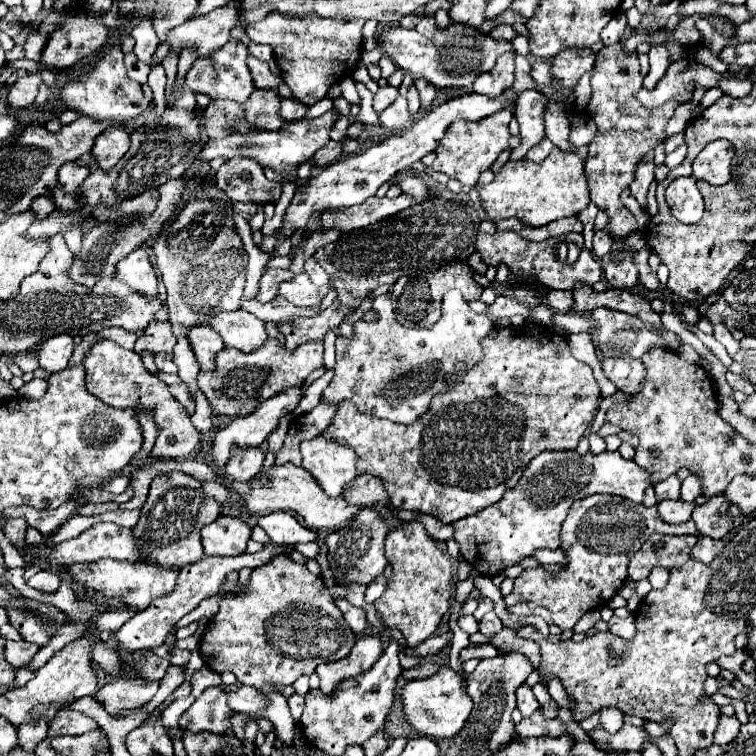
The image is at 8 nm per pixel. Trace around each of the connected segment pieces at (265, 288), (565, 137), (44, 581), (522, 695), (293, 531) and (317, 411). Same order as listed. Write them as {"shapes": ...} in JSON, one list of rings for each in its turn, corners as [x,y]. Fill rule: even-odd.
{"shapes":[[[[268,268],[260,278],[256,298],[260,302],[264,302],[264,296],[274,296],[276,294],[276,288],[278,288],[280,282],[286,282],[286,280],[292,280],[292,278],[294,278],[294,274],[290,270],[272,270],[272,268]]],[[[550,100],[548,102],[548,112],[546,112],[546,138],[552,140],[560,150],[564,152],[574,152],[580,156],[582,164],[588,158],[588,146],[572,146],[569,140],[570,125],[566,118],[562,102]]],[[[40,570],[36,576],[28,580],[28,586],[40,590],[40,592],[56,592],[60,586],[60,574],[50,570]]],[[[522,684],[518,690],[516,690],[516,696],[518,696],[518,710],[522,712],[524,718],[528,718],[532,712],[538,710],[538,702],[532,694],[532,688],[528,688],[526,684]]],[[[272,512],[258,520],[258,526],[270,536],[274,544],[294,546],[298,542],[312,542],[318,538],[316,530],[308,530],[288,512]]],[[[318,404],[312,412],[308,414],[302,414],[298,418],[292,420],[290,424],[290,430],[286,434],[286,440],[284,440],[284,446],[280,448],[280,452],[276,454],[276,464],[284,464],[284,462],[292,462],[292,464],[300,464],[300,442],[302,440],[310,440],[310,438],[316,438],[324,426],[330,424],[332,416],[336,414],[336,406],[328,406],[328,404]]]]}

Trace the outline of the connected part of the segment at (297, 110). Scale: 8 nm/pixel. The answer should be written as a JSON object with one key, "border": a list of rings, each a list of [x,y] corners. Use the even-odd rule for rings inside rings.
{"border":[[[283,98],[279,114],[286,122],[292,122],[292,120],[300,120],[304,118],[308,112],[308,106],[306,104],[300,104],[298,100]]]}

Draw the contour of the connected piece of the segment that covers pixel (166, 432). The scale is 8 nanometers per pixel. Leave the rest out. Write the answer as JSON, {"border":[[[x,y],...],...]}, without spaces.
{"border":[[[100,340],[86,352],[86,358],[82,364],[86,370],[88,392],[100,398],[102,402],[116,408],[126,408],[126,406],[134,408],[136,402],[142,402],[148,410],[152,410],[152,416],[158,422],[158,430],[160,430],[152,456],[164,458],[164,460],[178,460],[178,458],[186,458],[200,444],[202,434],[192,426],[186,408],[172,398],[164,382],[160,382],[154,374],[146,372],[142,358],[136,352],[124,350],[116,342]]]}

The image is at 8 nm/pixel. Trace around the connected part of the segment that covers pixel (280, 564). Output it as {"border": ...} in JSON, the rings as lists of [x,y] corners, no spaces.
{"border":[[[276,556],[272,564],[266,564],[264,568],[256,568],[250,574],[248,592],[236,594],[236,596],[224,596],[220,602],[220,612],[210,618],[204,638],[200,640],[200,656],[208,668],[214,672],[234,672],[238,682],[244,686],[260,688],[270,700],[266,708],[258,712],[258,716],[252,718],[268,718],[276,726],[276,736],[286,746],[294,744],[294,720],[288,710],[286,696],[278,694],[272,686],[274,684],[294,684],[298,676],[312,674],[318,664],[322,662],[336,662],[350,654],[354,640],[352,630],[348,628],[342,612],[334,604],[328,588],[324,586],[320,576],[314,576],[306,566],[296,564],[290,556]]]}

